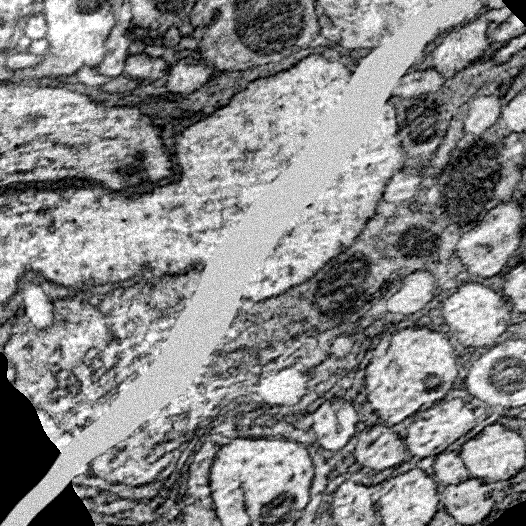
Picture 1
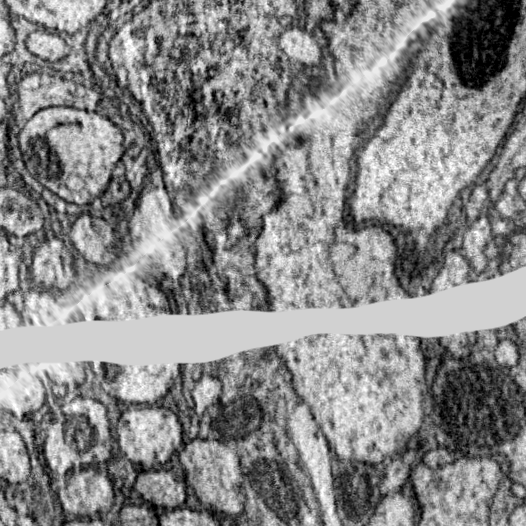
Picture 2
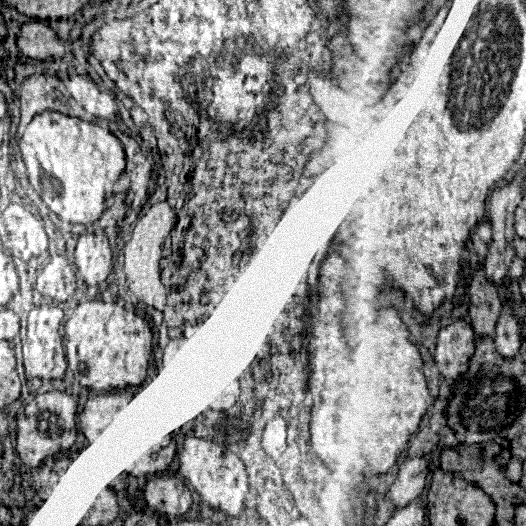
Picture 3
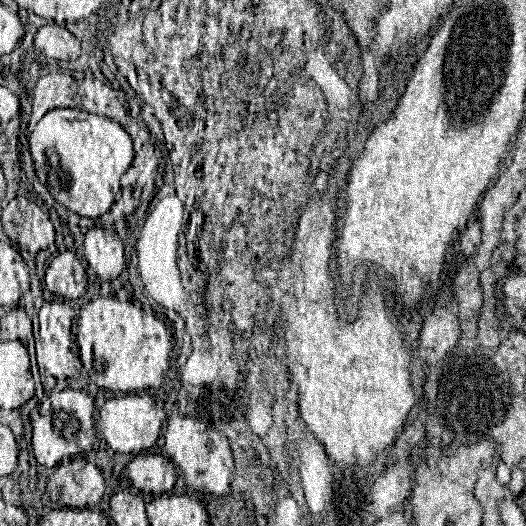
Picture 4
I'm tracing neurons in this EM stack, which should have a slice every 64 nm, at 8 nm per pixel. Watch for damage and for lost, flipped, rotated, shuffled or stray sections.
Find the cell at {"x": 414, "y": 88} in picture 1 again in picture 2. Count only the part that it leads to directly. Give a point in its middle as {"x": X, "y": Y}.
{"x": 397, "y": 474}

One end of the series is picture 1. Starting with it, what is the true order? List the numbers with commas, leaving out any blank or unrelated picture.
1, 2, 4, 3

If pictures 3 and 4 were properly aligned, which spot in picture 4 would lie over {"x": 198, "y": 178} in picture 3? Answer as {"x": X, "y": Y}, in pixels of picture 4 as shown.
{"x": 207, "y": 173}

